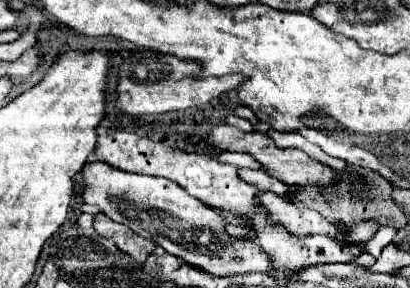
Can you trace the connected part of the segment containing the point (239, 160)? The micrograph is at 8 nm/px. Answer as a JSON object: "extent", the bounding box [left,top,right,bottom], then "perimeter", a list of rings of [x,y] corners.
{"extent":[217,153,261,169],"perimeter":[[[219,153],[217,155],[217,161],[221,163],[229,163],[229,165],[235,165],[235,167],[249,167],[249,169],[261,169],[261,165],[257,165],[257,161],[249,155],[243,155],[243,153]]]}

